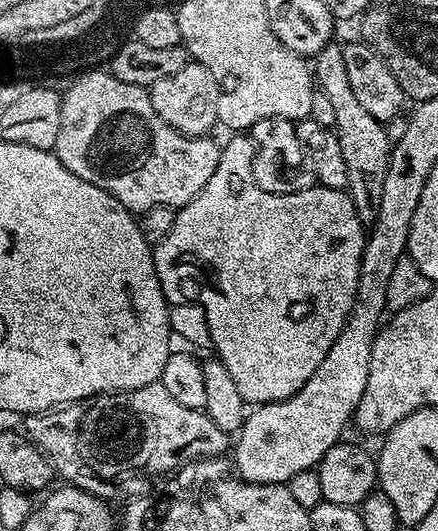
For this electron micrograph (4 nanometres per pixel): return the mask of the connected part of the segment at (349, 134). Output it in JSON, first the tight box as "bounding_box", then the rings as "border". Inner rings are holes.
{"bounding_box":[315,41,391,224],"border":[[[336,41],[328,42],[315,59],[315,82],[320,93],[326,94],[335,108],[335,133],[339,148],[343,148],[343,160],[347,163],[347,193],[355,204],[355,212],[363,224],[372,224],[377,219],[379,200],[383,200],[383,180],[387,176],[391,135],[355,96],[351,79],[347,77],[347,64],[343,61],[341,46]]]}

